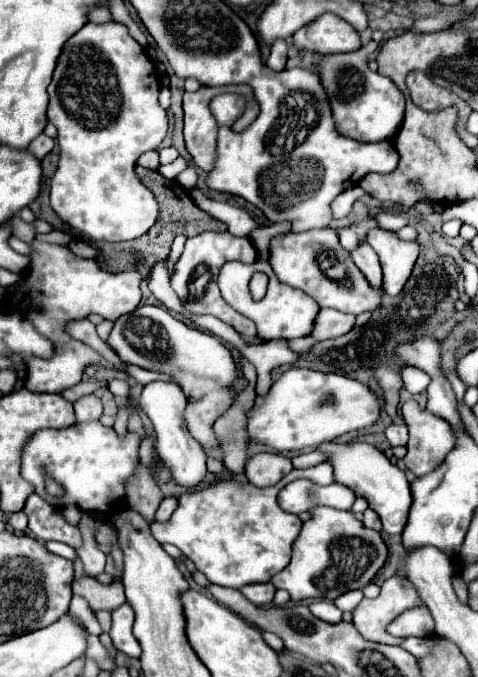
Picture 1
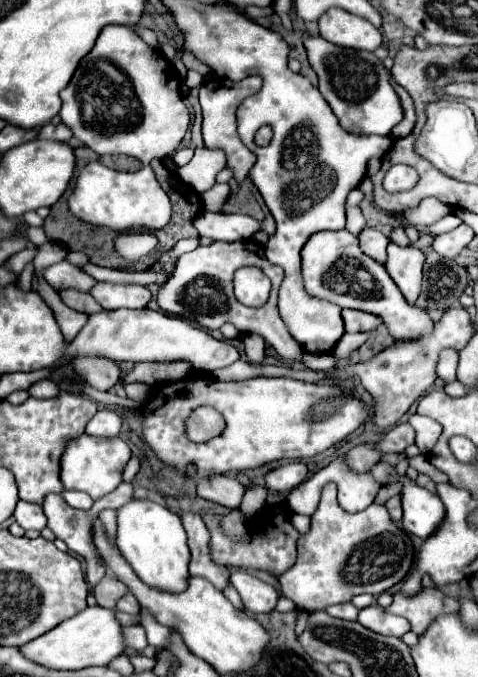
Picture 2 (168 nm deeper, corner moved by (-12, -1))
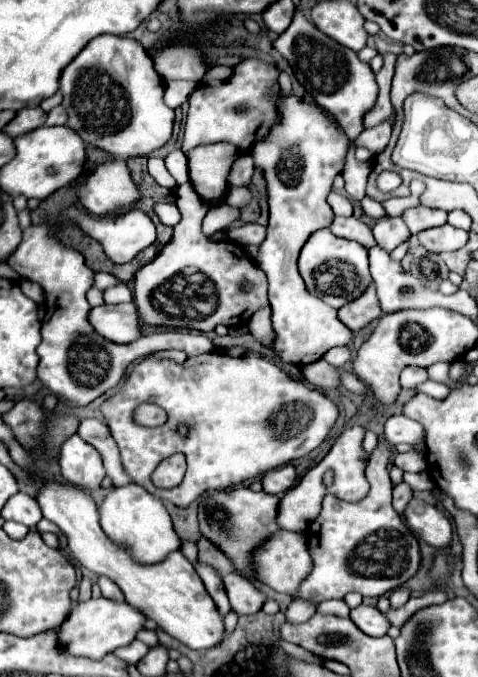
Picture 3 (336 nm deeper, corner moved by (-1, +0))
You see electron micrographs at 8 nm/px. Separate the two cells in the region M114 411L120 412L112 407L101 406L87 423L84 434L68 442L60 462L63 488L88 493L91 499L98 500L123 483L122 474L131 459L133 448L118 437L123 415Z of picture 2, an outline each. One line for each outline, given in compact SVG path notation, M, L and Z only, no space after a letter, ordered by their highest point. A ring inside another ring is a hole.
M101 406L94 417L87 423L85 433L97 438L117 437L122 428L122 413L112 407Z
M84 432L80 437L68 442L61 457L60 480L63 488L88 493L93 500L112 493L118 485L123 483L122 474L132 453L133 448L118 436L97 438Z

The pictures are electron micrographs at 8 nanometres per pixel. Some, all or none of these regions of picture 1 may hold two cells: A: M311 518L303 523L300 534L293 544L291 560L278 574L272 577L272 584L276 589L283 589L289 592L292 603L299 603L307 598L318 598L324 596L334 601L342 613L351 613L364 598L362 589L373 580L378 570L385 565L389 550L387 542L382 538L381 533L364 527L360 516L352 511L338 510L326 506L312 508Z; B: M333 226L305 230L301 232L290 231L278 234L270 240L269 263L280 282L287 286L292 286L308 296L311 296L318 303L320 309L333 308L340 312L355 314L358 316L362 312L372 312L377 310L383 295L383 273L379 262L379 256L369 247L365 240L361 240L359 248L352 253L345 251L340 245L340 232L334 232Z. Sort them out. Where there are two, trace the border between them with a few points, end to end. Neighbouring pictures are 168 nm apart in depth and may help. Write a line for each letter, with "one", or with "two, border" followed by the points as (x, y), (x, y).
A: two, border (361, 589), (350, 589), (333, 600)
B: two, border (351, 253), (350, 257), (353, 263), (367, 282), (372, 287), (381, 290)

